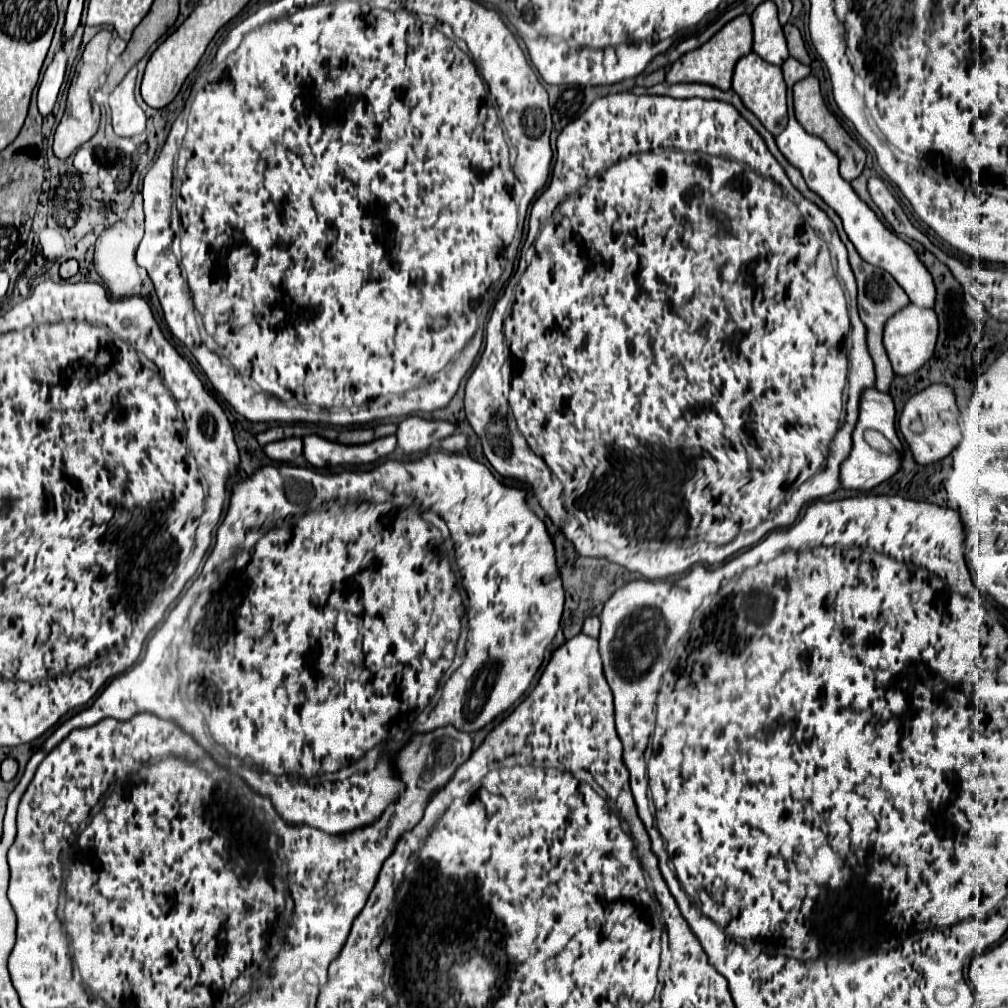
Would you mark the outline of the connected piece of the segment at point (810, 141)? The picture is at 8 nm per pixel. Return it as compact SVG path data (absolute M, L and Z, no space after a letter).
M789 117L789 125L785 127L783 133L779 133L775 137L775 143L777 143L779 151L785 155L785 159L803 173L807 187L813 193L817 193L841 217L843 229L845 229L849 241L855 245L861 259L891 273L893 279L909 295L909 301L913 301L919 307L933 307L935 305L935 285L933 285L931 273L919 261L913 247L909 243L905 243L903 239L899 239L895 233L891 233L879 221L879 217L871 211L871 207L867 203L863 203L857 197L857 193L853 191L853 187L839 175L839 161L837 161L835 153L819 137L803 131L801 125L795 121L795 117Z

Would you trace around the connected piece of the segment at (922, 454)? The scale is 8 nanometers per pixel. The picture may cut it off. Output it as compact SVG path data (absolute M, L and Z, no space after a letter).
M929 385L927 389L915 393L903 407L899 417L899 429L905 443L919 465L931 465L947 457L955 445L961 441L959 431L959 409L955 405L955 395L947 385Z

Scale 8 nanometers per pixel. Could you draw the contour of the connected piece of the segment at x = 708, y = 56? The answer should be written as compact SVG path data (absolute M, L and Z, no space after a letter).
M739 15L733 21L729 21L719 33L715 33L707 43L703 43L699 49L685 53L681 59L677 59L669 67L665 81L669 85L673 85L673 83L707 83L707 85L713 85L717 89L729 91L733 67L743 55L751 53L751 45L753 45L751 19L749 19L749 15Z

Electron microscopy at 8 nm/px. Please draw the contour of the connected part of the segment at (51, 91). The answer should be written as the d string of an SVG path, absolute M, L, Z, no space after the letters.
M61 45L55 51L55 57L53 57L51 65L47 67L47 71L43 75L43 81L39 85L37 103L39 103L39 113L43 117L51 113L51 109L57 101L57 95L59 95L59 89L61 89L61 83L63 83L63 77L65 77L65 65L67 65L67 51Z

